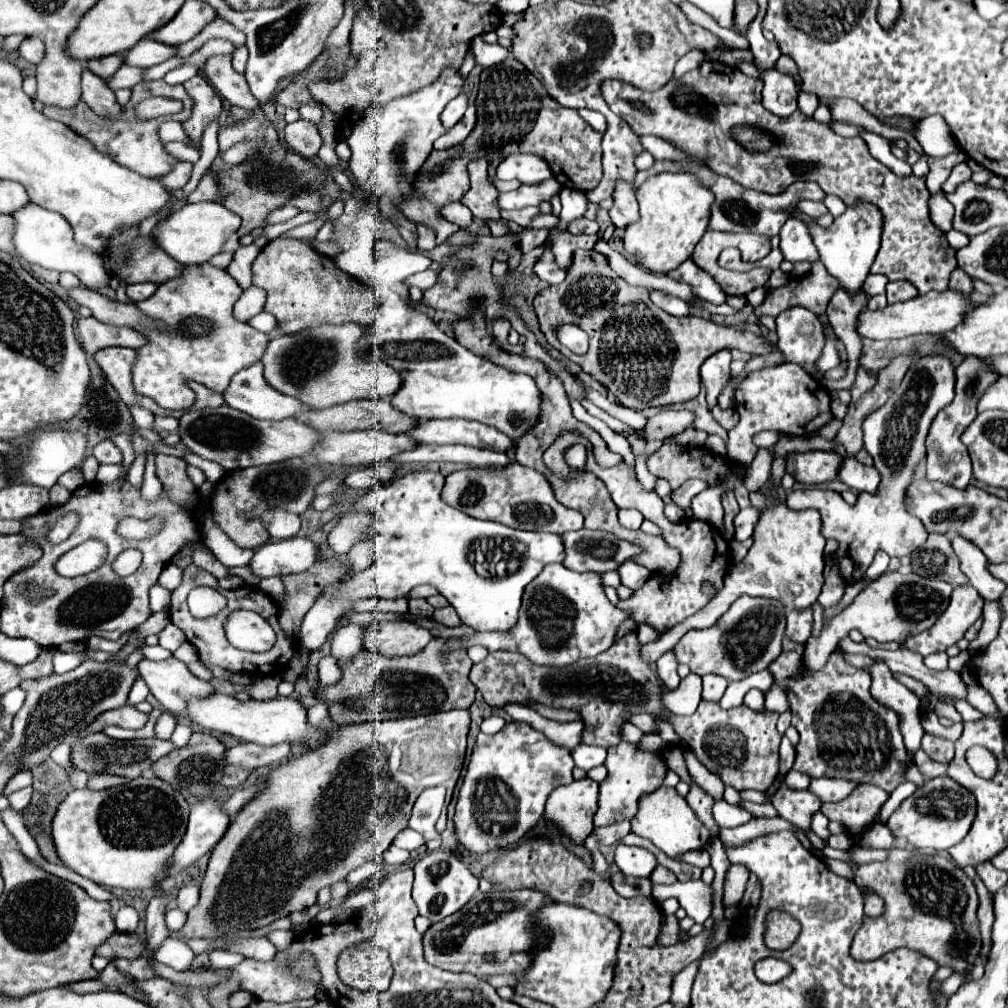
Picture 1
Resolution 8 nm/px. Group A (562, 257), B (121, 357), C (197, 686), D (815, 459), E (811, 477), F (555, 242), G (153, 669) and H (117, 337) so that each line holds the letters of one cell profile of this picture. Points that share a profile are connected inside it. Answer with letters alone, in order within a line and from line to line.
A F
B
C G
D E
H

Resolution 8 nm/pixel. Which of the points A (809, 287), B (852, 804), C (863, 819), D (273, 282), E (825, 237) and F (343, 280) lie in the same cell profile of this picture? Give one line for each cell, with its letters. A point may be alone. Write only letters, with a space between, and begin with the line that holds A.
A
B C
D F
E

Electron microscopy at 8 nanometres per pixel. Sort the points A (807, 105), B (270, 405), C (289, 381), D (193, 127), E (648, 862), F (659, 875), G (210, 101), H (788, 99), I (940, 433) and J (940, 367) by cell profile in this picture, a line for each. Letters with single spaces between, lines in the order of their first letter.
A
B
C
D G
E
F
H
I
J

